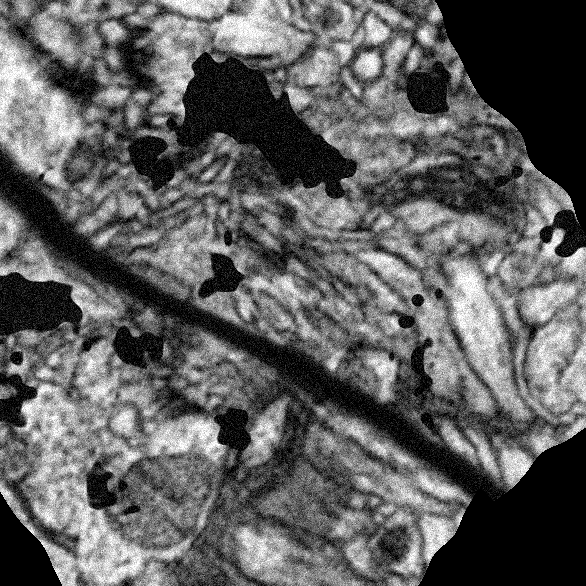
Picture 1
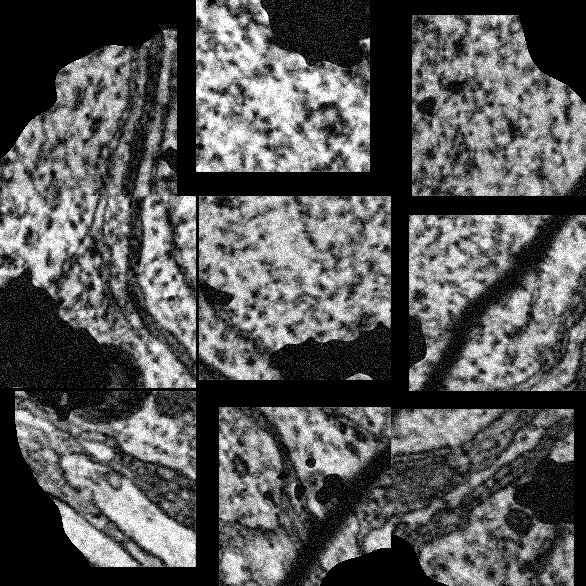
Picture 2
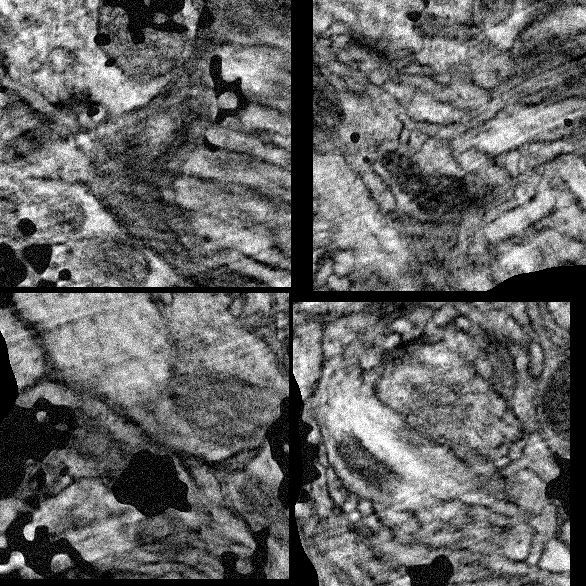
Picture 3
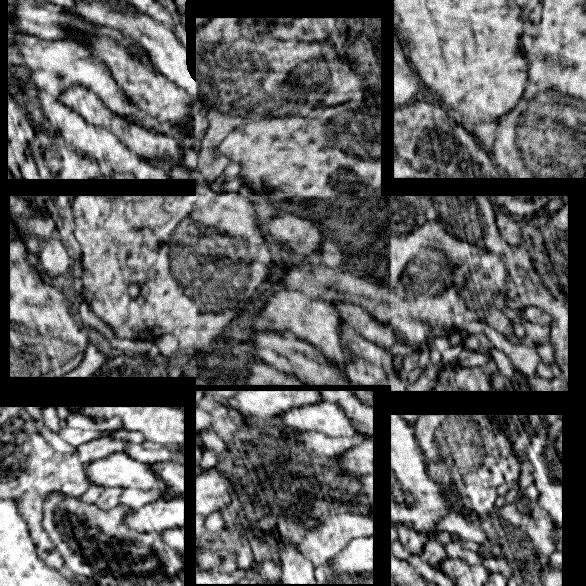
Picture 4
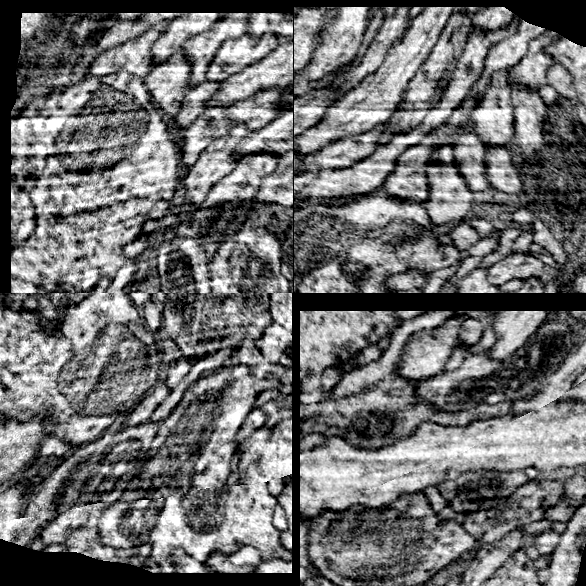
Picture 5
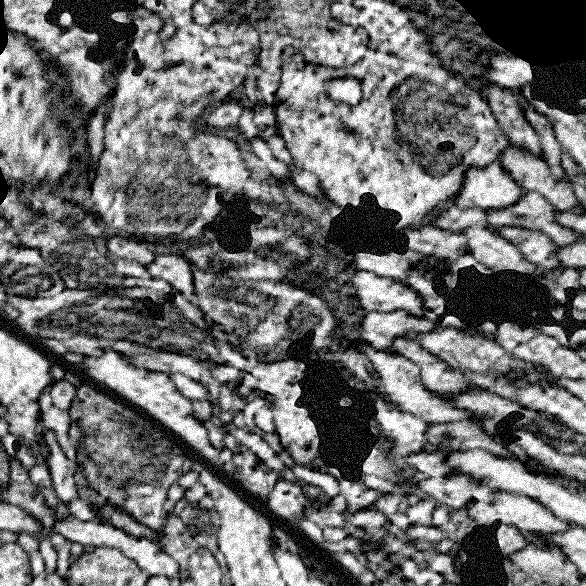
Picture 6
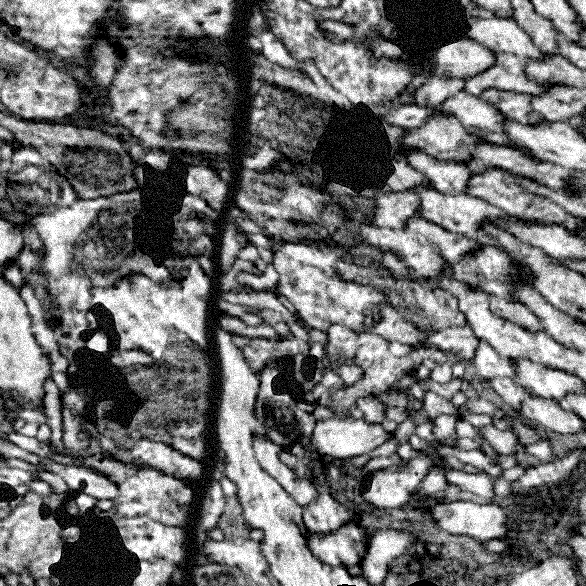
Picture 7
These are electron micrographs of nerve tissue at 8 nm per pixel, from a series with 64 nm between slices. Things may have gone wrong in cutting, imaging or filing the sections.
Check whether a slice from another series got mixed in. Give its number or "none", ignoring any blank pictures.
2

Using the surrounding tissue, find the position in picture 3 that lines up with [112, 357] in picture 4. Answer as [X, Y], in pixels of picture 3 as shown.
[35, 121]

